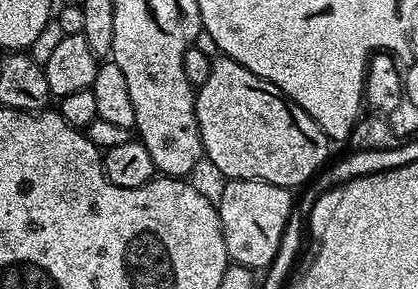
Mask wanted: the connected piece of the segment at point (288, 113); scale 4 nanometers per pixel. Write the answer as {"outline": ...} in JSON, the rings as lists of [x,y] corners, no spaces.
{"outline":[[[219,56],[211,64],[208,80],[197,86],[194,106],[205,160],[210,160],[223,173],[223,178],[235,181],[267,181],[293,190],[294,185],[304,184],[314,172],[317,174],[327,164],[326,156],[332,150],[332,142],[325,131],[272,83],[260,79],[260,75],[248,71],[248,67],[236,63],[230,57]]]}

